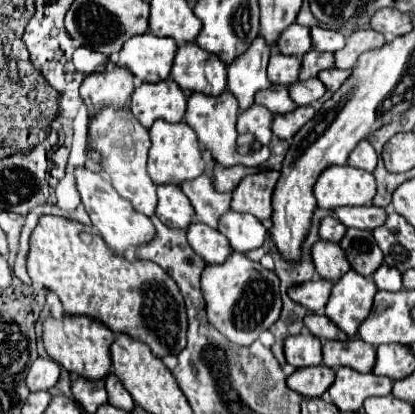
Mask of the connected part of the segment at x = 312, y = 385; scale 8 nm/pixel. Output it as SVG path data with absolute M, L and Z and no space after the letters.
M327 365L301 367L289 379L287 385L303 397L321 397L335 381L335 373Z

